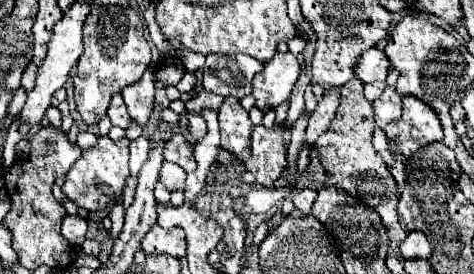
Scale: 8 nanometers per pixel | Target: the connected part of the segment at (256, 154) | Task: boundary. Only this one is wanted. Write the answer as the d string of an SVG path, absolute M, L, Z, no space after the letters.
M264 125L254 127L252 131L252 157L246 163L240 163L246 171L252 171L256 175L256 183L262 187L274 187L274 181L280 177L282 169L286 167L286 155L284 155L284 143L282 143L282 129L280 127L270 127L266 129Z

